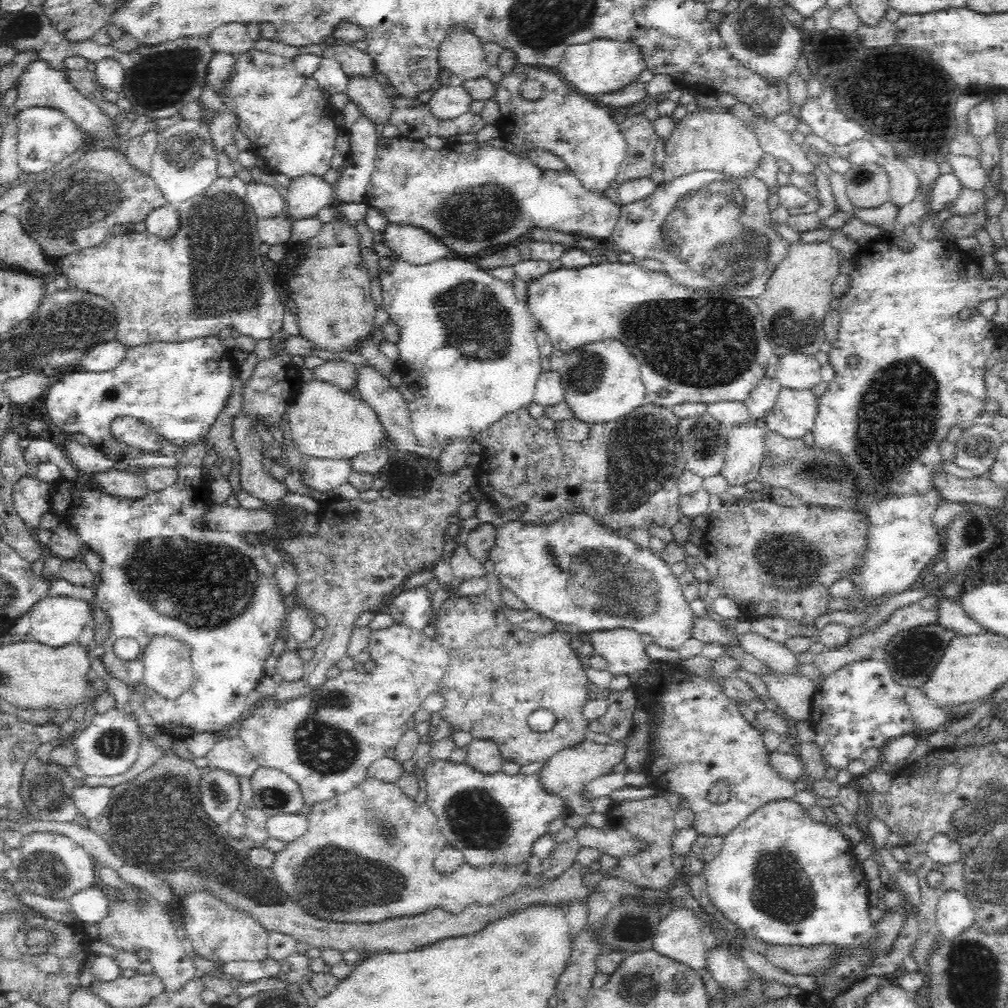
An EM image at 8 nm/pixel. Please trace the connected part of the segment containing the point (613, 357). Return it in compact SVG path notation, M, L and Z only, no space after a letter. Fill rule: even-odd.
M603 339L582 344L572 351L566 352L562 357L566 363L558 372L565 390L565 401L574 411L575 417L582 422L616 420L642 404L645 395L645 387L641 382L642 365L620 340Z

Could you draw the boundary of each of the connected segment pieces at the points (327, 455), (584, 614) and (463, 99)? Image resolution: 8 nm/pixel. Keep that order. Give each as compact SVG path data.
M315 379L304 383L288 409L290 436L302 456L316 459L354 459L380 447L385 437L373 408L334 384Z
M583 506L564 511L551 520L526 522L510 520L497 528L492 548L488 551L488 566L506 589L527 606L552 622L570 625L583 636L600 631L625 628L638 634L649 634L656 644L677 650L693 637L696 617L690 602L684 597L680 581L669 565L656 552L642 548L636 542L608 528L596 515L587 513Z
M448 85L435 90L426 104L434 118L440 121L453 120L468 111L471 98L461 86Z

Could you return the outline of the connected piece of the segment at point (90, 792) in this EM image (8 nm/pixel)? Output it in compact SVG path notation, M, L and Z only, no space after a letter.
M79 785L74 790L74 803L78 808L78 813L90 821L96 819L98 816L104 814L110 804L112 798L113 788L106 786L96 786L96 788L89 788L88 786Z

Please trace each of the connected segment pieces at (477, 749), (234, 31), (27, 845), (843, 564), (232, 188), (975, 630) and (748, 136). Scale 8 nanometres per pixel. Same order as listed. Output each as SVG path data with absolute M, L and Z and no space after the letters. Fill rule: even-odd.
M474 739L465 749L467 757L464 762L483 774L494 775L504 764L499 746L493 740Z
M240 22L228 23L212 30L207 37L215 52L242 54L248 52L255 41L250 38L246 25Z
M38 832L23 835L22 841L19 882L25 888L23 892L69 902L76 893L99 885L95 860L71 838L58 833Z
M750 491L747 496L743 496L739 500L732 502L732 504L723 504L717 512L711 514L711 519L712 522L704 533L703 545L706 548L706 552L715 557L718 566L716 585L719 587L722 595L734 600L739 606L743 616L783 616L784 618L791 618L796 622L802 622L804 624L813 624L815 617L826 612L827 603L830 599L827 593L829 586L839 578L847 576L850 573L850 566L856 564L856 560L861 558L862 546L864 546L864 530L866 530L866 523L864 523L864 519L862 519L862 515L847 506L831 507L820 504L806 504L799 501L793 506L778 506L771 501L769 495L766 493L762 494L761 491Z
M220 177L217 178L206 192L198 196L189 198L186 202L178 206L180 226L177 233L169 239L161 239L160 237L150 234L147 230L137 232L135 230L126 232L123 235L109 236L103 240L98 246L79 250L66 256L60 260L60 266L63 268L63 274L66 274L70 287L78 290L84 290L96 294L97 296L110 300L117 311L116 325L118 326L116 341L124 344L127 348L155 341L175 342L185 339L218 337L220 331L230 327L234 331L238 331L241 336L249 336L255 342L262 339L270 339L276 332L284 327L285 304L280 298L280 294L274 283L270 281L270 277L266 273L263 265L263 256L260 254L260 244L262 239L259 237L257 229L257 216L254 214L250 203L247 201L247 182L240 177Z
M942 597L938 623L942 628L951 630L954 636L970 636L991 631L970 618L959 601Z
M715 109L712 111L700 110L699 112L687 114L676 126L673 127L670 136L668 136L665 144L665 157L663 160L663 182L672 182L675 178L684 176L684 174L692 174L707 170L720 171L729 176L748 176L755 174L755 170L759 167L765 152L759 145L757 135L749 131L747 126L737 119L729 110Z

